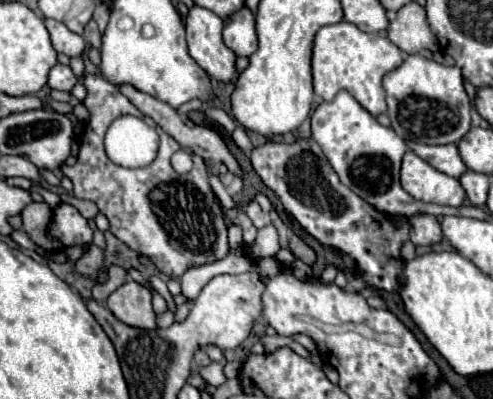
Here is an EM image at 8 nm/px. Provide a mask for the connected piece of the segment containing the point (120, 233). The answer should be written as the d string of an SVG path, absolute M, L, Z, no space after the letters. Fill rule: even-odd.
M85 74L83 80L87 88L87 96L83 106L89 110L89 132L83 134L81 150L75 166L63 166L63 174L73 182L73 196L85 198L97 204L99 212L107 216L109 230L131 250L149 258L159 272L181 278L189 268L199 264L211 264L215 260L223 260L229 254L227 242L227 224L223 208L209 184L209 174L205 170L203 158L191 152L193 170L187 174L177 174L171 168L171 154L181 150L181 146L163 132L149 116L141 114L121 92L117 86L111 86L105 78ZM119 116L137 116L149 126L153 126L161 138L161 148L157 158L145 168L121 168L111 164L105 148L103 136L109 124Z

